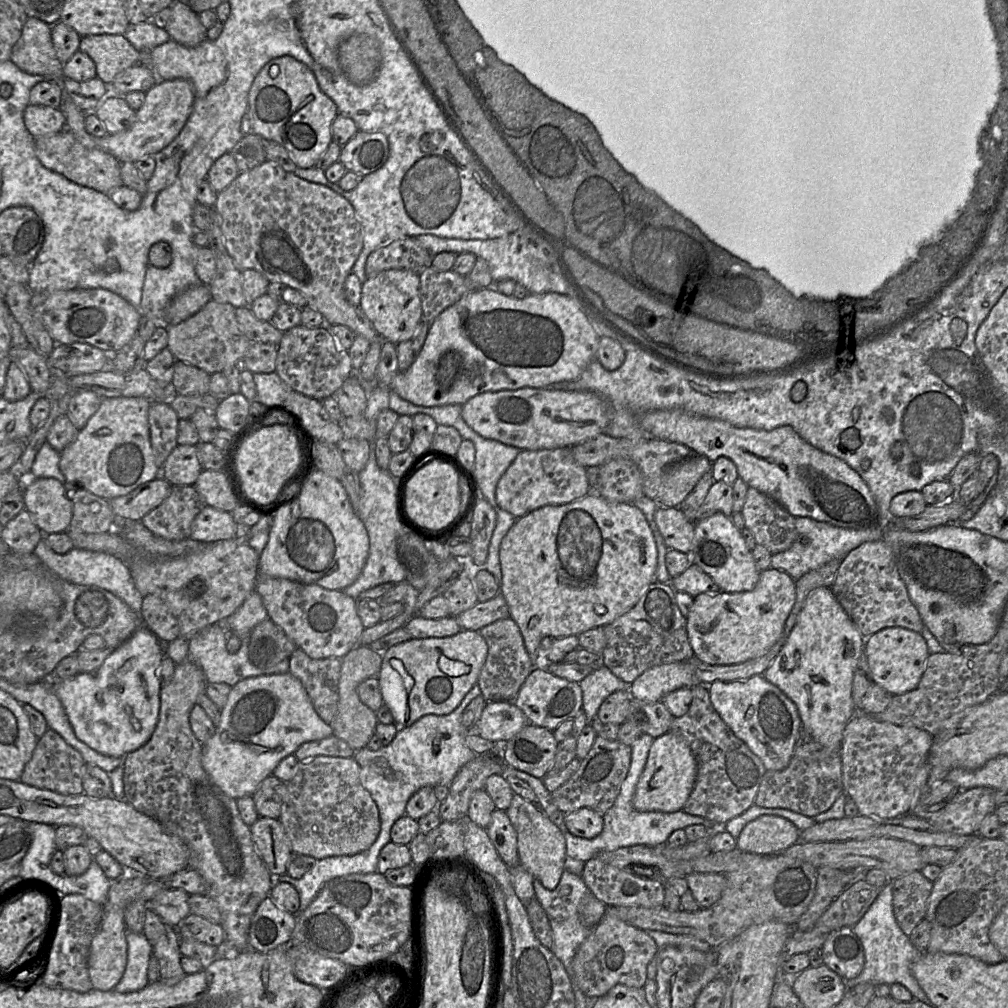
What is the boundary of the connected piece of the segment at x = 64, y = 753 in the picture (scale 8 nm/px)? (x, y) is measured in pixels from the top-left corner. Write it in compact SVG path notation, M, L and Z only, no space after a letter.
M48 728L38 739L32 757L26 763L19 781L63 795L81 795L84 793L82 780L85 765L86 762L81 754L67 744L57 732Z

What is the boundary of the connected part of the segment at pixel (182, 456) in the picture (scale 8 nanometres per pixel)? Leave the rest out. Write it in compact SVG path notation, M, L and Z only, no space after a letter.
M178 444L164 462L160 476L172 486L193 486L202 470L196 446Z

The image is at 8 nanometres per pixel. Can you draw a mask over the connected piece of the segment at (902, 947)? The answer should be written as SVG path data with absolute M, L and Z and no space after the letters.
M892 882L883 887L864 916L853 926L852 931L857 935L864 948L865 963L862 972L855 978L844 980L846 988L850 989L861 983L892 985L899 983L905 986L915 1000L930 1003L927 995L911 973L911 965L923 951L916 948L909 936L899 927L892 905Z

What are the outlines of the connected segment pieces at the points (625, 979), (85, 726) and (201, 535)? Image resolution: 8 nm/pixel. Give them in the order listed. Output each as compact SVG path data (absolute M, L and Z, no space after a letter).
M608 907L601 921L592 929L590 935L578 947L572 960L574 982L589 997L601 997L616 984L633 988L643 988L647 980L647 966L658 953L655 940L645 931L630 925L616 915L608 913Z
M141 625L91 673L79 673L70 679L53 680L53 690L61 701L76 737L93 750L107 756L124 758L151 738L159 719L161 680L159 670L165 653L158 637Z
M205 505L191 524L189 538L205 543L228 540L235 537L236 525L231 512Z

